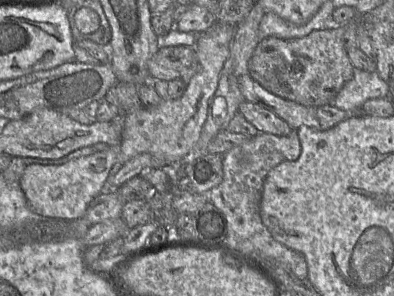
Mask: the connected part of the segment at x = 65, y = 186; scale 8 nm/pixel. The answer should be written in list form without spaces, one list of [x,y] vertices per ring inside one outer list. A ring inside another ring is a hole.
[[[119,147],[79,157],[62,165],[30,164],[22,173],[19,185],[30,207],[38,214],[75,220],[82,218],[90,203],[106,188],[110,170],[119,161]]]

